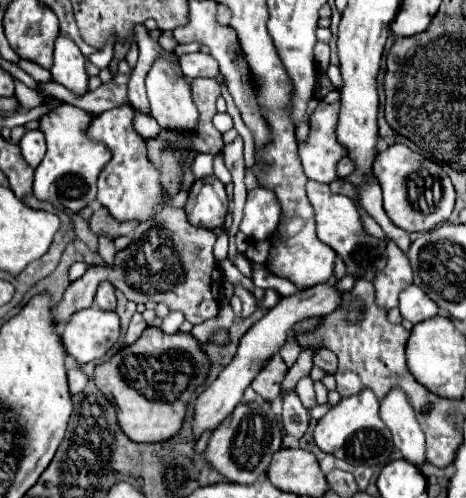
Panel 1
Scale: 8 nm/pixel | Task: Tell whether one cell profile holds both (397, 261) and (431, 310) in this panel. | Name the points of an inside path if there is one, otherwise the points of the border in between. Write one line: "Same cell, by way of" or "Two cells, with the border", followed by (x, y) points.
Two cells, with the border (399, 307), (400, 294), (413, 283)

